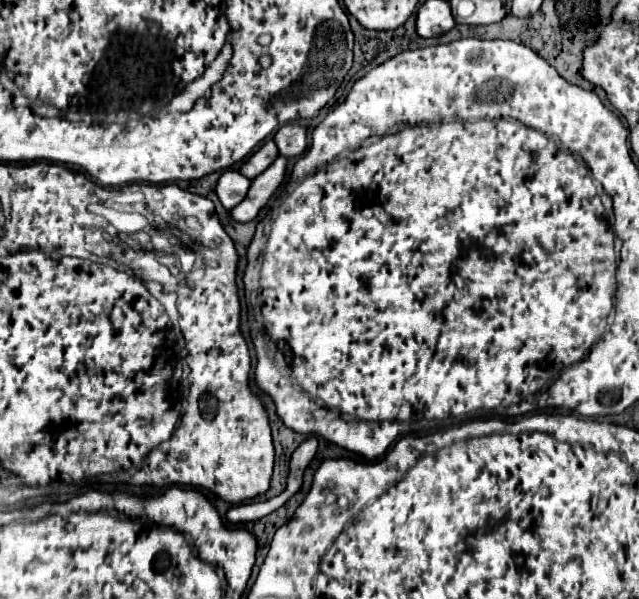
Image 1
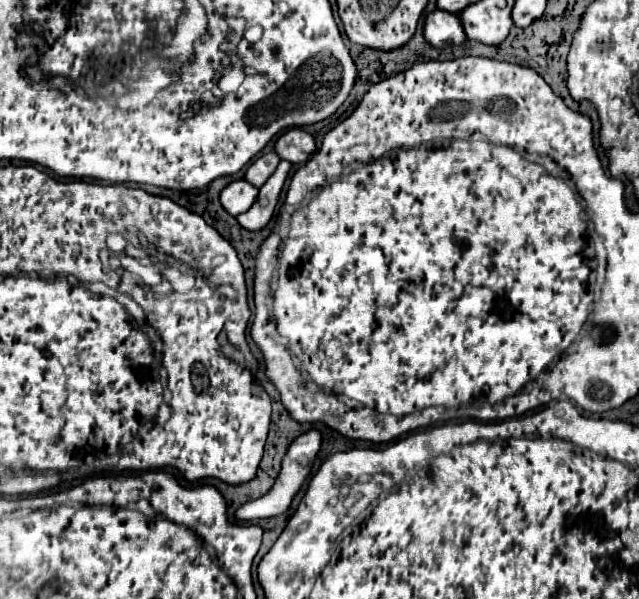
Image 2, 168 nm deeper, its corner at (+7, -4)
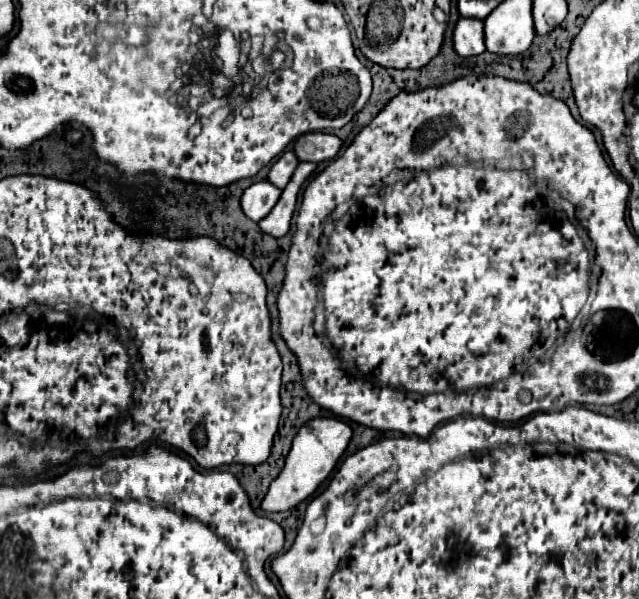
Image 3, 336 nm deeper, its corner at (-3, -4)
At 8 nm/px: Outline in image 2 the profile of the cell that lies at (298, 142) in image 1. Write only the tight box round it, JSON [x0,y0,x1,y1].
[274,128,316,164]

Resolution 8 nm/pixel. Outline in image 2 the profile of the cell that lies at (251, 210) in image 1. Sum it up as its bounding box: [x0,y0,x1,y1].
[238,160,292,230]

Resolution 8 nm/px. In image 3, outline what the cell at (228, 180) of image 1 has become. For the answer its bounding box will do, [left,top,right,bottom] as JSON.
[240,180,280,222]

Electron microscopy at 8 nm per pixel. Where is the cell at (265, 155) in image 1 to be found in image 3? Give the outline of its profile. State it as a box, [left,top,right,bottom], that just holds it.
[268,150,298,190]

